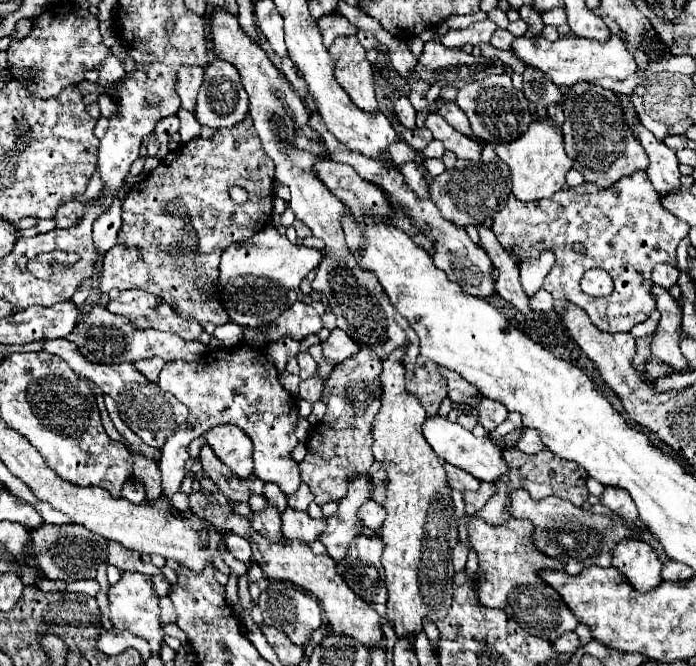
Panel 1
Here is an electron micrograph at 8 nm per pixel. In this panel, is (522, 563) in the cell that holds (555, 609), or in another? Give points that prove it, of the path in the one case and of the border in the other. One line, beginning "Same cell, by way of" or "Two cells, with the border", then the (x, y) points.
Same cell, by way of (534, 589)

